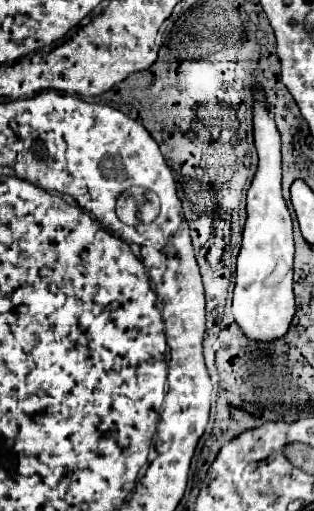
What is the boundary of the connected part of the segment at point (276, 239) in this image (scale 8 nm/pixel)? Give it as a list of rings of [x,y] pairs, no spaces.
[[[255,83],[251,85],[251,91],[253,91],[253,137],[255,137],[255,149],[259,155],[259,167],[247,191],[247,219],[245,219],[245,229],[243,229],[241,251],[237,257],[233,317],[249,339],[273,341],[287,333],[289,323],[295,313],[295,297],[293,297],[293,283],[291,283],[293,279],[293,223],[291,223],[289,207],[281,191],[281,135],[269,113],[269,99],[267,99],[265,89]]]

